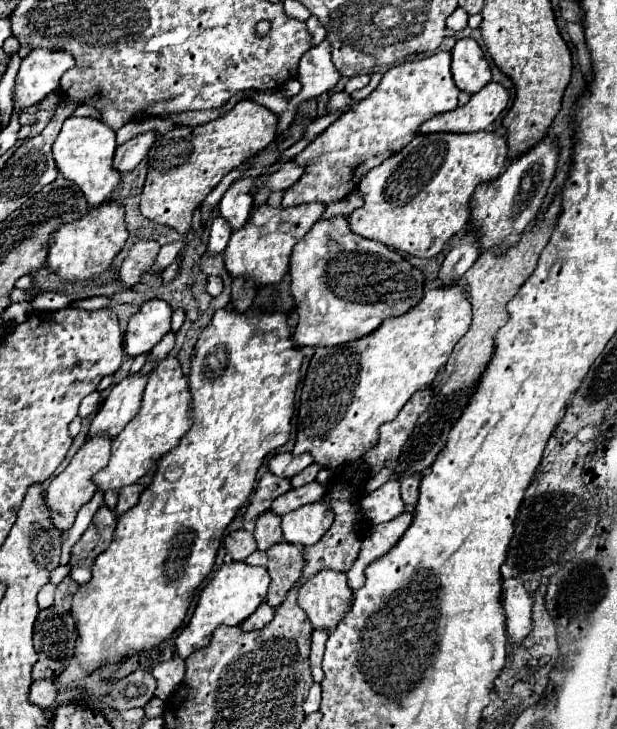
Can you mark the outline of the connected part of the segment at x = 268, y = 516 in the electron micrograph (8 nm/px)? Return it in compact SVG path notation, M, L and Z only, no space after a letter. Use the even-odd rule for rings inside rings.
M272 511L262 513L256 519L256 529L254 529L254 537L258 543L260 551L268 551L272 545L282 541L282 529L280 529L280 517L274 515Z

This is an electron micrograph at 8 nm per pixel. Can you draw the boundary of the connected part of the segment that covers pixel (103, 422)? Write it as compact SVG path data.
M140 373L128 375L124 381L120 381L118 385L110 389L108 399L104 401L104 405L92 419L88 439L98 437L98 435L106 435L114 439L118 431L126 427L126 423L136 415L140 407L146 379L148 375L140 375Z

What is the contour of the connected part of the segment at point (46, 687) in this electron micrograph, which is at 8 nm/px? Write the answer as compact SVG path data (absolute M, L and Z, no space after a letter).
M50 679L34 681L30 687L30 703L38 705L42 709L50 709L56 703L56 697L58 697L58 687Z

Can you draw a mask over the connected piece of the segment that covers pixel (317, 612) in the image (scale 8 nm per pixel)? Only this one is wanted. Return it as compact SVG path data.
M324 569L312 575L312 579L304 581L302 587L298 589L298 605L304 609L314 629L332 631L342 619L342 615L350 611L350 597L352 597L352 589L346 585L346 573L332 571L332 569Z

